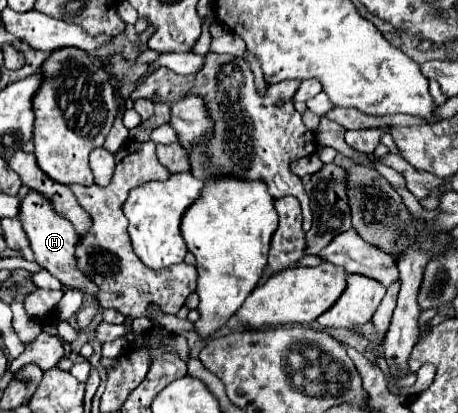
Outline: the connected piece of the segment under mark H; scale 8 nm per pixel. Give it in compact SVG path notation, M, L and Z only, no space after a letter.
M29 190L27 196L19 204L19 220L21 220L21 226L23 226L25 234L27 234L27 238L29 238L35 260L47 272L51 272L57 280L61 280L61 284L65 284L69 288L85 290L85 292L95 296L95 286L91 286L91 282L87 282L87 278L83 278L83 274L79 274L79 270L75 270L77 232L75 232L75 228L71 226L71 222L67 218L57 214L53 202L47 196L43 196L41 192Z

